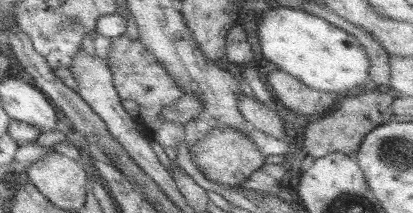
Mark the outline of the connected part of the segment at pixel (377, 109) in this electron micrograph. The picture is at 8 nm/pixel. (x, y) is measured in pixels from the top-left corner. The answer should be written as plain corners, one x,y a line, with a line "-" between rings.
375,90
363,91
363,93
343,98
339,108
332,113
311,119
311,123
305,129
302,147
307,153
307,162
325,157
334,151
348,154
352,159
356,159
356,150
359,149
363,138
372,129
391,119
391,115
394,114
391,107
393,100
394,97
389,94
378,93

